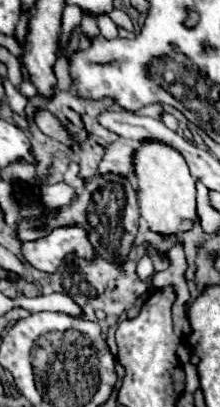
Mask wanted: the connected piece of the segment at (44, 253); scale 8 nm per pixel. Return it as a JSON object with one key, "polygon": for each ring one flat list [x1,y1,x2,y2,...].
{"polygon":[[55,228,47,238,37,242,23,242,23,256,27,262,43,272,55,272,59,264,69,254,79,254,83,258,95,258,95,250,89,244,87,232,73,228]]}

